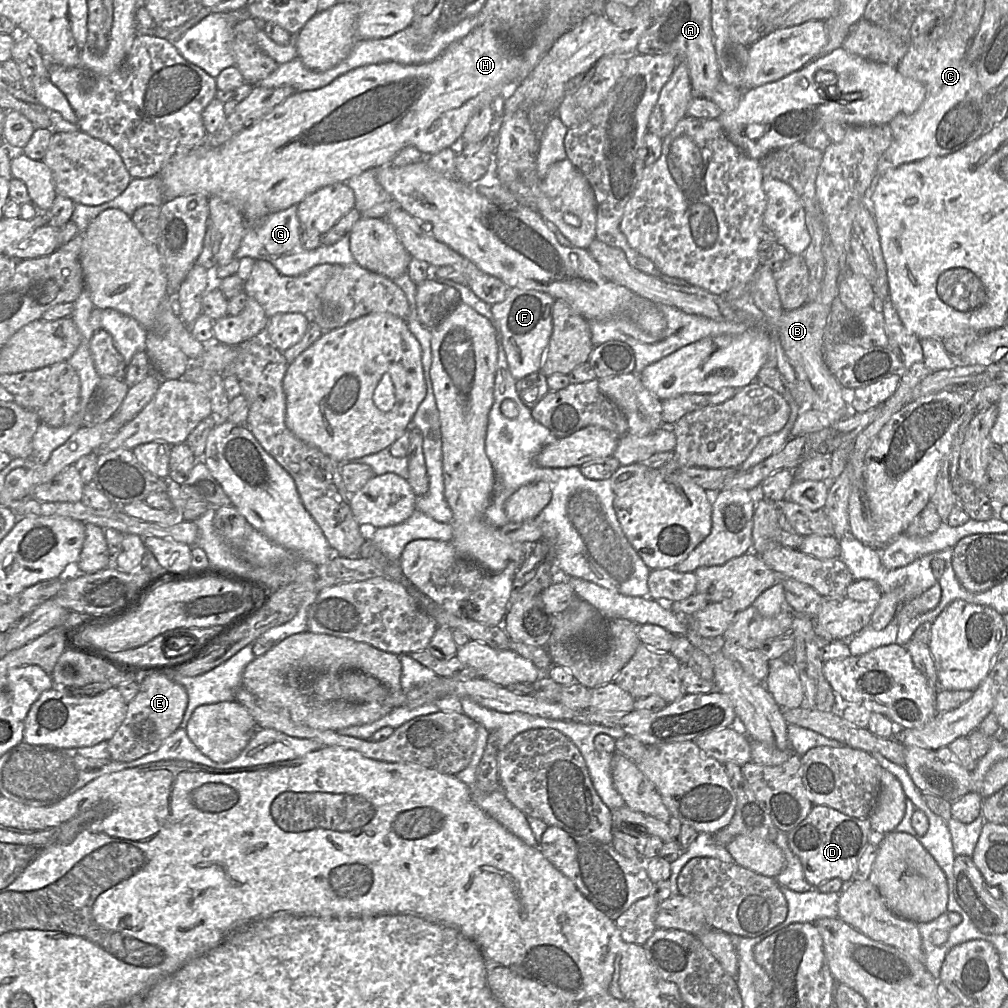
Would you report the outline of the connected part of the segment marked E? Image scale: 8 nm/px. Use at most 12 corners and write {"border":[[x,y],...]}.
{"border":[[149,671],[108,741],[118,762],[157,751],[180,727],[185,687]]}

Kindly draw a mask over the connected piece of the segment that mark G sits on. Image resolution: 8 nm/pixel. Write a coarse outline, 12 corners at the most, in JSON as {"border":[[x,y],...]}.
{"border":[[297,205],[248,226],[235,258],[269,261],[285,276],[355,263],[349,235],[302,245]]}

